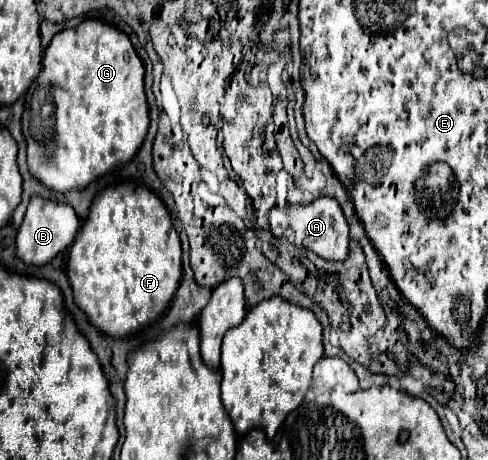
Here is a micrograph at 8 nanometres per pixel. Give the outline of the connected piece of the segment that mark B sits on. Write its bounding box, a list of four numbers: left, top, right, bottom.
[16,197,80,265]

